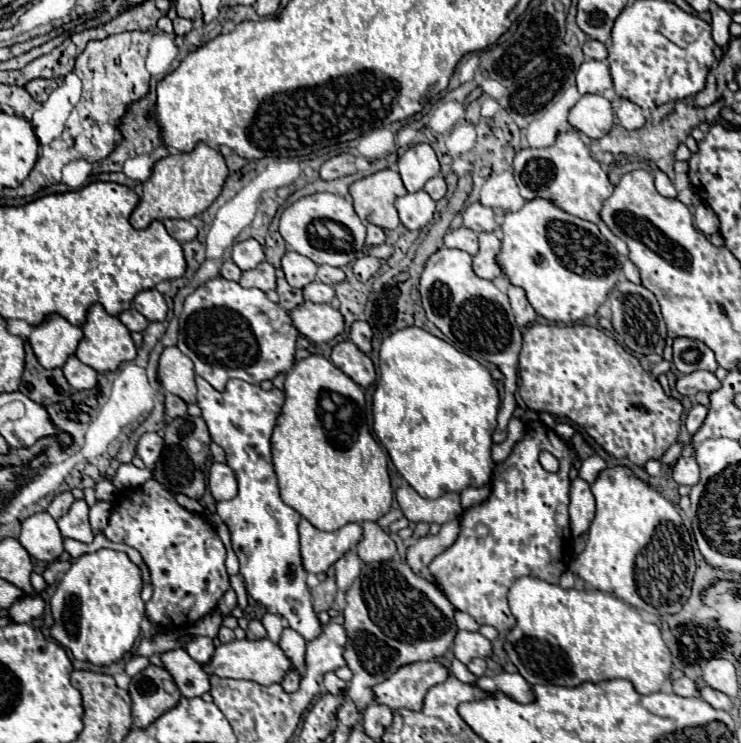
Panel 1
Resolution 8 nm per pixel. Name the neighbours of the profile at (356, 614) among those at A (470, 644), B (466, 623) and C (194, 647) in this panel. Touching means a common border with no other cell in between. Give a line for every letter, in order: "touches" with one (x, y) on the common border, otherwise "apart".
A: touches (454, 639)
B: touches (455, 621)
C: apart

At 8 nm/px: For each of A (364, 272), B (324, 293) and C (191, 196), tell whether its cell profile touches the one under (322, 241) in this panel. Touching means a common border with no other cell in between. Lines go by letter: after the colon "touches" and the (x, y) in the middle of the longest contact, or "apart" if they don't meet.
A: touches (357, 258)
B: apart
C: apart

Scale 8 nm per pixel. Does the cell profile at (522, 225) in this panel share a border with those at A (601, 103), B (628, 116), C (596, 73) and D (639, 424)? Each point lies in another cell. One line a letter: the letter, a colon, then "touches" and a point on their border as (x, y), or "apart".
A: apart
B: apart
C: apart
D: touches (566, 324)

